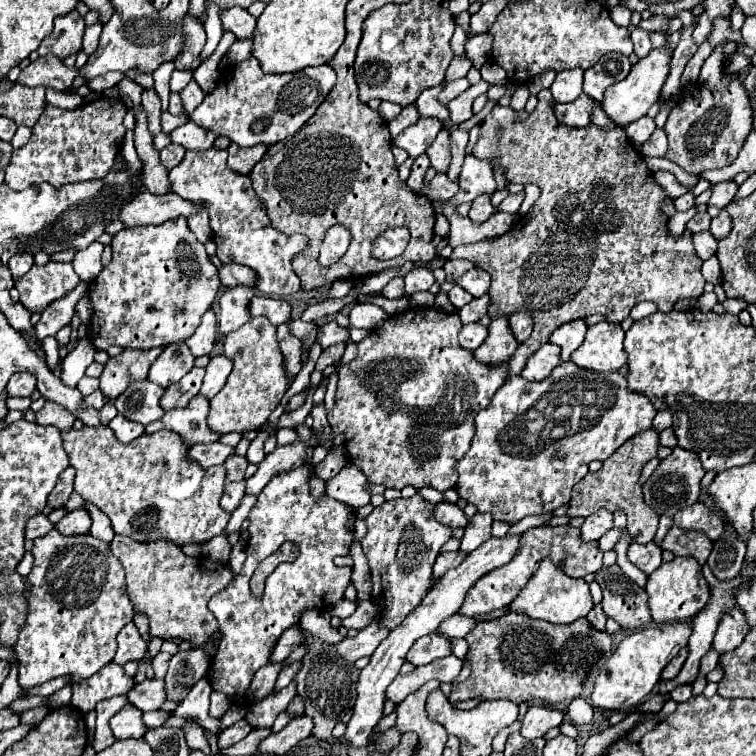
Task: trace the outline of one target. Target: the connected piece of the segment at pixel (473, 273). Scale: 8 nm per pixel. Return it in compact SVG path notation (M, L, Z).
M472 268L458 280L458 284L466 292L470 292L472 296L478 298L478 296L484 296L490 288L490 274L486 274L482 268Z

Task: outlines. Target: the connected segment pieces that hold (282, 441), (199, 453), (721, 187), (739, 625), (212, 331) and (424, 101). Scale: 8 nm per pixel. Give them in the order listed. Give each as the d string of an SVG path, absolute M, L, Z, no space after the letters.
M280 428L278 434L276 434L276 440L278 440L280 446L286 446L286 444L298 440L298 432L294 428Z
M212 442L212 444L196 444L188 450L190 460L198 462L202 468L210 468L210 466L218 466L222 464L230 454L234 454L234 448L224 446L220 442Z
M730 180L730 182L720 182L720 184L714 184L712 186L712 198L707 203L708 206L716 206L720 209L725 209L734 199L736 194L736 184Z
M736 606L732 612L728 612L722 622L718 624L712 648L722 654L722 652L730 652L734 650L738 644L742 644L744 636L748 632L748 624L744 620L744 614L740 612L740 608Z
M210 308L204 316L202 316L202 322L200 326L196 328L194 336L190 340L186 340L190 352L194 356L204 356L204 354L210 354L212 348L214 348L214 342L216 342L216 336L218 336L218 330L216 330L216 314L214 310Z
M443 81L440 85L428 88L426 92L422 92L416 100L416 106L420 110L422 116L432 116L432 118L438 118L438 120L448 120L450 118L450 110L442 104L438 104L438 95L444 89L446 82Z

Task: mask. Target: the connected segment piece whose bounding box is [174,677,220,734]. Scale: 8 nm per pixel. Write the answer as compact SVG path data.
M202 678L190 690L190 694L180 702L180 706L174 710L176 716L184 718L196 718L198 724L214 734L218 734L218 724L220 720L214 720L208 716L208 704L210 704L210 694L213 688L207 678Z

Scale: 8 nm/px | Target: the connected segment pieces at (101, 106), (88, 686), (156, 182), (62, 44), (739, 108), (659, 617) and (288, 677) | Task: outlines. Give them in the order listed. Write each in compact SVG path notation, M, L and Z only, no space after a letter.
M104 96L82 104L76 110L62 110L46 104L44 114L32 128L30 142L12 152L10 166L6 168L6 184L14 190L24 190L42 182L50 182L58 188L70 182L106 176L126 132L122 124L126 112L128 108L122 100Z
M110 662L102 672L96 672L94 676L86 680L78 680L78 684L72 684L72 706L80 712L90 712L96 708L100 700L126 694L134 686L132 678L126 678L120 664Z
M134 110L136 128L134 128L134 142L140 160L144 162L144 186L154 194L166 194L170 190L168 170L160 164L160 156L152 146L152 136L146 128L146 116L142 110Z
M74 10L66 16L58 16L54 20L54 30L46 40L42 40L38 54L48 56L54 54L60 60L64 60L70 54L76 54L82 48L82 36L84 36L84 18Z
M734 80L722 92L712 92L702 84L688 84L682 90L680 104L670 110L664 130L668 134L666 160L696 176L706 170L724 168L736 160L746 136L752 130L748 92L742 88L740 80Z
M688 556L674 558L670 562L662 562L662 566L658 566L656 572L648 576L646 592L648 592L648 608L650 608L652 620L656 624L688 620L694 614L698 614L710 598L710 588L700 572L698 562Z
M298 660L298 662L292 662L292 664L284 666L284 668L282 668L282 672L278 674L278 680L276 680L276 688L274 688L274 690L280 690L280 688L288 686L288 684L294 680L294 676L300 672L300 668L302 668L302 660Z

